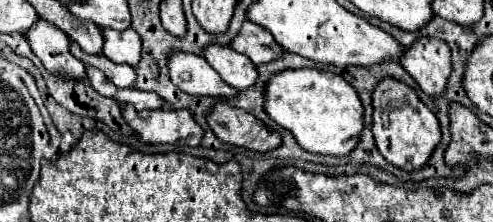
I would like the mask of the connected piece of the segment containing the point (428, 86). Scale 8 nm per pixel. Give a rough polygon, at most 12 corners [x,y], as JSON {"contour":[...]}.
{"contour":[[421,38],[401,64],[419,88],[437,98],[447,90],[451,50]]}

